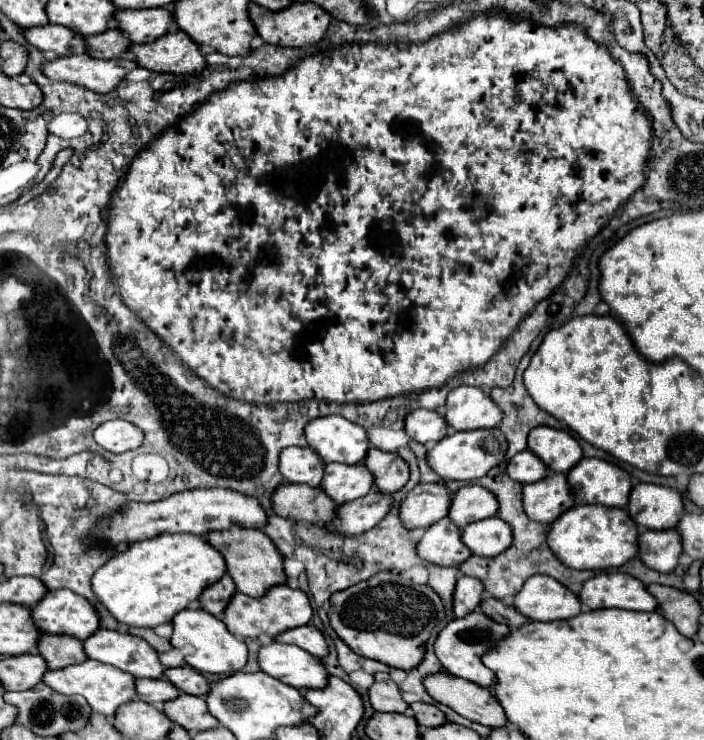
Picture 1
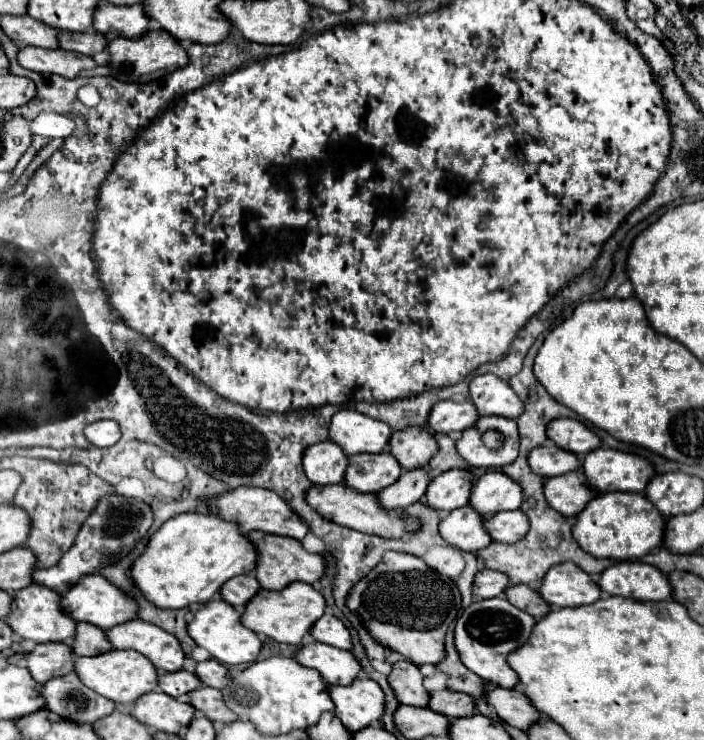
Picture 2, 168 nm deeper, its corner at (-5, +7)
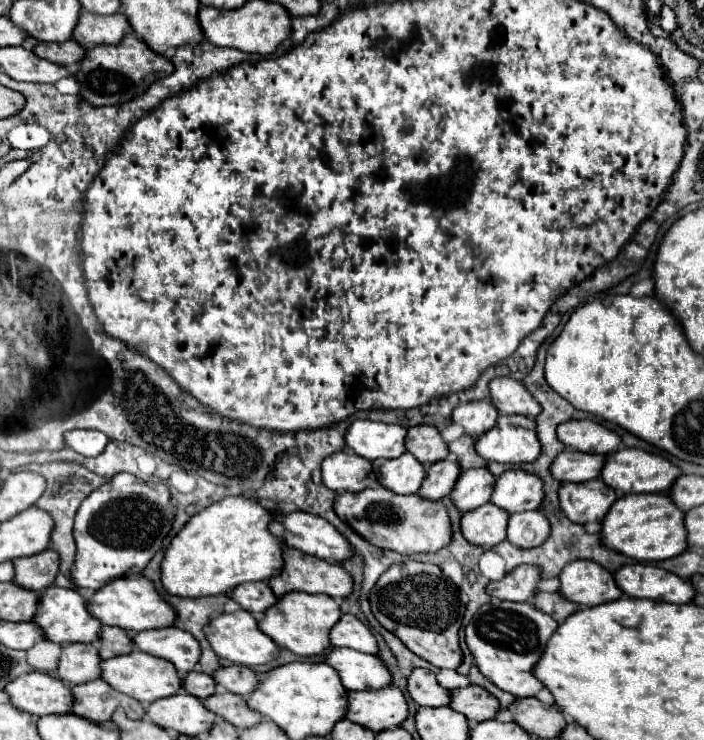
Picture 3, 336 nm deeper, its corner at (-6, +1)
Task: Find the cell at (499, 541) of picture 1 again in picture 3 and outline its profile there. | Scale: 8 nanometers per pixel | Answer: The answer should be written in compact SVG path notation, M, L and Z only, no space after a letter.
M524 511L510 515L508 519L508 541L516 547L530 549L542 545L550 535L548 517L542 511Z

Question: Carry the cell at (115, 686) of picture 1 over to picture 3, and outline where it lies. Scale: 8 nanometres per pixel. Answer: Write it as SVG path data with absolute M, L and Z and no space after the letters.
M132 651L130 655L120 655L120 657L102 661L102 679L106 683L110 683L116 691L132 695L134 699L138 699L146 707L158 699L172 697L172 695L184 691L182 689L182 677L176 671L176 667L172 663L168 663L166 659L148 655L144 651Z

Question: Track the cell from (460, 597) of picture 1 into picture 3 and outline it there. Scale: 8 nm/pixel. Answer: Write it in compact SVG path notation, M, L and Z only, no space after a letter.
M520 565L510 571L502 581L488 583L488 595L502 601L530 601L538 591L540 575L540 567Z

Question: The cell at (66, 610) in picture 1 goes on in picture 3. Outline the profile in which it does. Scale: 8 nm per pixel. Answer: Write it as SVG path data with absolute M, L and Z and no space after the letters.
M128 575L114 579L112 583L104 585L94 593L94 597L88 601L88 611L96 615L104 625L118 625L126 631L146 631L148 627L172 627L176 621L176 611L172 605L168 605L162 595L156 591L154 583L144 575Z

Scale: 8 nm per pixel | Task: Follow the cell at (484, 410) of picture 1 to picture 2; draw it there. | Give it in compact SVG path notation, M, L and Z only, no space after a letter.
M477 375L469 385L469 401L477 407L479 415L499 415L517 419L523 411L523 403L497 375Z

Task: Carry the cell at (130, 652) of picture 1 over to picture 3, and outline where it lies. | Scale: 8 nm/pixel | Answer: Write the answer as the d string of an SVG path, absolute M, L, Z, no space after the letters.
M178 627L140 631L134 633L132 639L140 651L168 659L180 673L190 673L202 653L194 635Z

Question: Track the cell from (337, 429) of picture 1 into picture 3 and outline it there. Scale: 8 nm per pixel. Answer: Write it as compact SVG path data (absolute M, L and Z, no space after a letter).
M358 419L346 431L346 445L350 451L370 461L394 459L406 451L404 437L406 429L400 425Z

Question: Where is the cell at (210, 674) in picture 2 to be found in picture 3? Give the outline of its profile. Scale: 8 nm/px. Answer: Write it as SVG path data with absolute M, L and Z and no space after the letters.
M230 665L230 667L222 667L214 673L216 683L232 693L238 695L252 695L252 691L258 687L258 675L256 671L252 671L250 667L240 667L240 665Z

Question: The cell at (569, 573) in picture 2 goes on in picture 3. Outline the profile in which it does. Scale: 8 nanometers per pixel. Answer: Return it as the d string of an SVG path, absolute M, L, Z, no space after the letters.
M590 559L568 563L560 573L560 583L560 593L584 607L602 605L624 595L616 587L614 573Z

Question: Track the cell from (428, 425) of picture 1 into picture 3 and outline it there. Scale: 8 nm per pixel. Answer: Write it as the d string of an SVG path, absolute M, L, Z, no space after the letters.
M490 399L462 403L454 409L452 421L462 425L468 435L484 435L496 425L498 411Z

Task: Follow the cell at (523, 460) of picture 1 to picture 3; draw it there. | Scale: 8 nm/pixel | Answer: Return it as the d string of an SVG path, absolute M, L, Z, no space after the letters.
M562 451L552 463L552 475L562 483L580 483L600 477L606 455L588 455L578 451Z

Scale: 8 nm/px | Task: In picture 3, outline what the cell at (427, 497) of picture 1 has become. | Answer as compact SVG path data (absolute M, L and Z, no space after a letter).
M486 467L468 469L468 471L462 471L462 475L458 477L450 497L452 497L454 505L462 513L466 513L466 511L472 511L472 509L488 503L494 485L496 485L496 477Z

